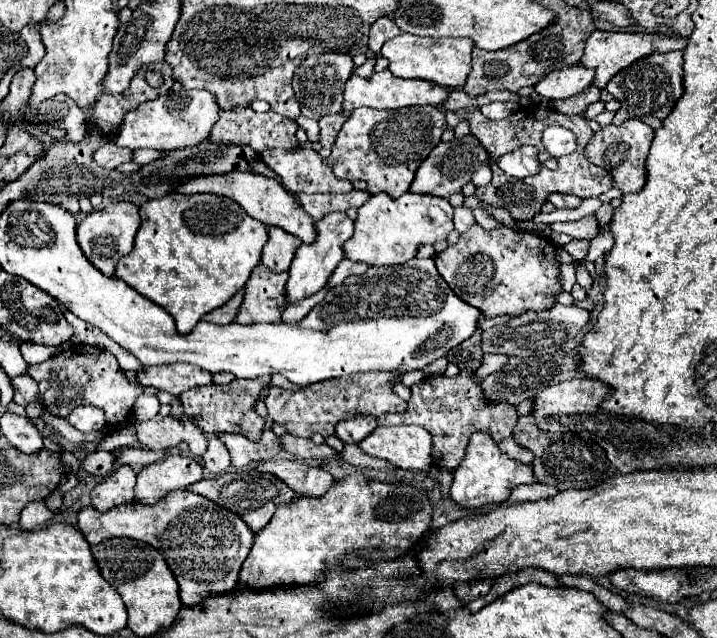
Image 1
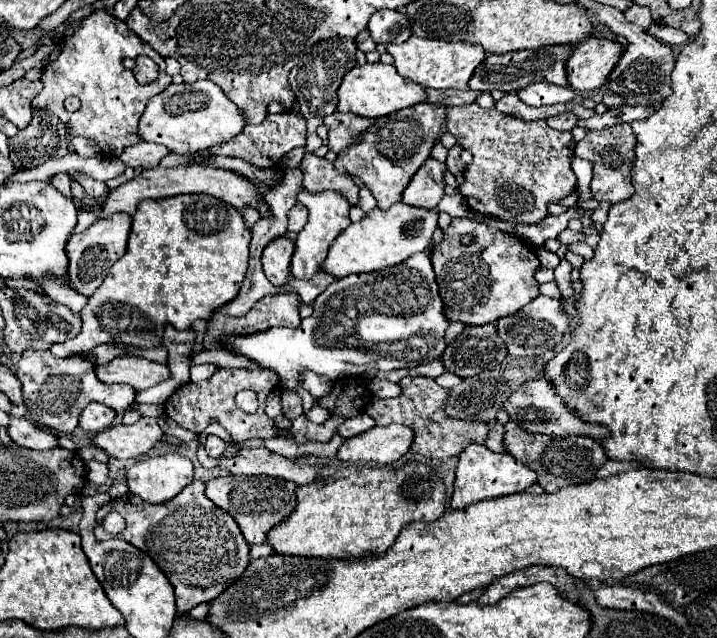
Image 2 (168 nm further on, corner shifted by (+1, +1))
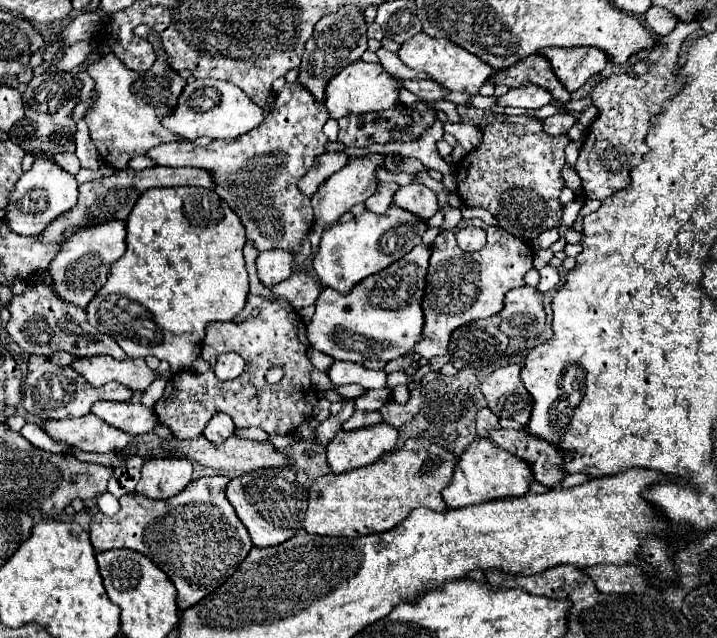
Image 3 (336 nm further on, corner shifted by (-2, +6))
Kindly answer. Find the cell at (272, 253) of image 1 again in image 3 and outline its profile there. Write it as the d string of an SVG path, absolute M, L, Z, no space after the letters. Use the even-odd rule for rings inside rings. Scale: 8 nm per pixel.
M265 250L257 256L257 272L263 286L273 286L291 276L293 256L287 250Z

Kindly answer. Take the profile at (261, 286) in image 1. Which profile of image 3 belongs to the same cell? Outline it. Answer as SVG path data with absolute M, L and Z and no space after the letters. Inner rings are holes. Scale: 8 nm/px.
M249 296L247 298L247 304L245 308L229 322L213 322L207 326L205 330L205 338L203 338L203 358L209 360L211 364L215 364L217 356L223 354L223 352L237 352L241 354L241 358L245 360L247 368L245 372L235 378L235 380L219 380L215 376L213 370L205 372L205 374L195 374L195 372L181 372L181 374L175 374L171 378L171 382L167 382L167 388L163 392L163 396L157 400L155 404L155 412L159 416L159 420L169 426L173 430L173 434L177 438L197 438L203 434L207 422L211 420L211 416L215 412L225 412L233 418L235 426L257 426L261 430L265 430L267 434L293 434L295 428L305 422L307 418L311 418L313 414L313 408L317 404L317 394L315 394L315 388L311 386L309 382L309 372L313 370L311 362L307 360L307 348L309 348L309 342L307 342L307 330L305 330L305 324L301 326L299 318L297 318L297 312L295 308L291 306L291 302L287 298L275 298L275 300L267 300L263 296ZM269 368L283 368L285 370L285 376L277 382L277 384L269 384L265 380L265 372Z

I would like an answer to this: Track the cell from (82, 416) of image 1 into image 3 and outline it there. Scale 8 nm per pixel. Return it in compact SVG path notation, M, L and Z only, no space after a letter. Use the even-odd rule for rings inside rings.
M99 400L91 406L91 414L99 416L107 424L127 430L131 434L151 432L157 424L157 414L153 408L145 408L139 402L107 402Z

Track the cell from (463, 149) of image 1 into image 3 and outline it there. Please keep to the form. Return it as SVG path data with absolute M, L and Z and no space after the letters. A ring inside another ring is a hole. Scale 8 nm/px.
M421 184L401 186L401 188L395 192L393 202L395 202L397 206L407 208L409 212L421 216L423 220L429 220L429 218L439 210L435 192L431 192L427 186L421 186Z

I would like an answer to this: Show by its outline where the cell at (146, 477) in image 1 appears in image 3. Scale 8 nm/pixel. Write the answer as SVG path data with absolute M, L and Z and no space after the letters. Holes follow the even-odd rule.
M151 458L141 466L137 492L153 500L171 498L191 482L191 474L189 458Z

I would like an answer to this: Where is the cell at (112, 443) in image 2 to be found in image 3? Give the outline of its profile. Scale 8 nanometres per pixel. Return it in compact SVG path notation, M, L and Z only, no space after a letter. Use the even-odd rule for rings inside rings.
M93 414L73 420L45 420L43 430L47 430L47 434L51 434L51 438L57 438L59 442L67 442L69 446L89 452L125 450L137 438L135 434L109 426Z

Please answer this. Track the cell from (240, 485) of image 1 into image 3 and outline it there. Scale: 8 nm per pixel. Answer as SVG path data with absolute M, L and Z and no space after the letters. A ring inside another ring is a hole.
M263 468L251 474L237 476L227 484L225 494L239 520L249 530L249 536L257 548L279 546L303 528L307 510L307 488L297 482L295 470L291 468Z

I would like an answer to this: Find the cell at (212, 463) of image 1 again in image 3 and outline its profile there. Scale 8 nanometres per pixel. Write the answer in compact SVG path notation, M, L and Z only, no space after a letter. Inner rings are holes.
M217 414L209 420L203 436L213 444L221 444L221 442L225 442L227 438L233 436L233 430L235 430L233 420L227 414Z

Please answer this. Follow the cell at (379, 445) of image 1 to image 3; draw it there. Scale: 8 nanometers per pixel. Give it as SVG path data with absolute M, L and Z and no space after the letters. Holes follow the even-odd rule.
M385 422L353 432L339 430L327 446L327 462L333 472L347 472L367 466L397 446L397 428Z

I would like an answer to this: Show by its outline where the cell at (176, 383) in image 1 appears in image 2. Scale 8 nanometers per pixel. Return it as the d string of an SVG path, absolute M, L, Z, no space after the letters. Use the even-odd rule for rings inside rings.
M118 357L112 359L108 365L96 367L96 375L102 383L126 383L132 385L136 393L154 387L168 379L170 371L162 363L148 361L144 357Z

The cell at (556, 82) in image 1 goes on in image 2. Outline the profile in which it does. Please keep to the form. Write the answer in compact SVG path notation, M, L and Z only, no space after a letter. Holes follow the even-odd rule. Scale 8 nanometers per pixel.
M544 81L532 83L532 85L528 85L526 89L522 89L518 93L518 97L520 97L522 103L534 105L534 107L554 105L554 103L562 103L562 101L572 101L576 95L578 93L574 89L570 89L568 85L566 87L558 87L558 85L544 83Z

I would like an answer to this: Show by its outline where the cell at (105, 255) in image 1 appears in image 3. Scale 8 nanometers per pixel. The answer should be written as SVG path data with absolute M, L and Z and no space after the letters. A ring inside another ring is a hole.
M109 220L101 224L91 224L75 232L63 246L61 252L51 260L49 270L53 276L53 290L63 300L85 308L97 290L105 284L109 268L125 252L125 220Z

